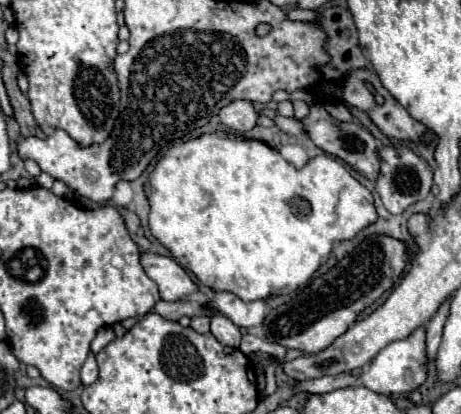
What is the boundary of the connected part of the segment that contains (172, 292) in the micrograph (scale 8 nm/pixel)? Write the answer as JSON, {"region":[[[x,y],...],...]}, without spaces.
{"region":[[[147,252],[147,254],[141,254],[141,264],[147,276],[157,282],[163,300],[181,300],[197,292],[195,282],[173,258]]]}

